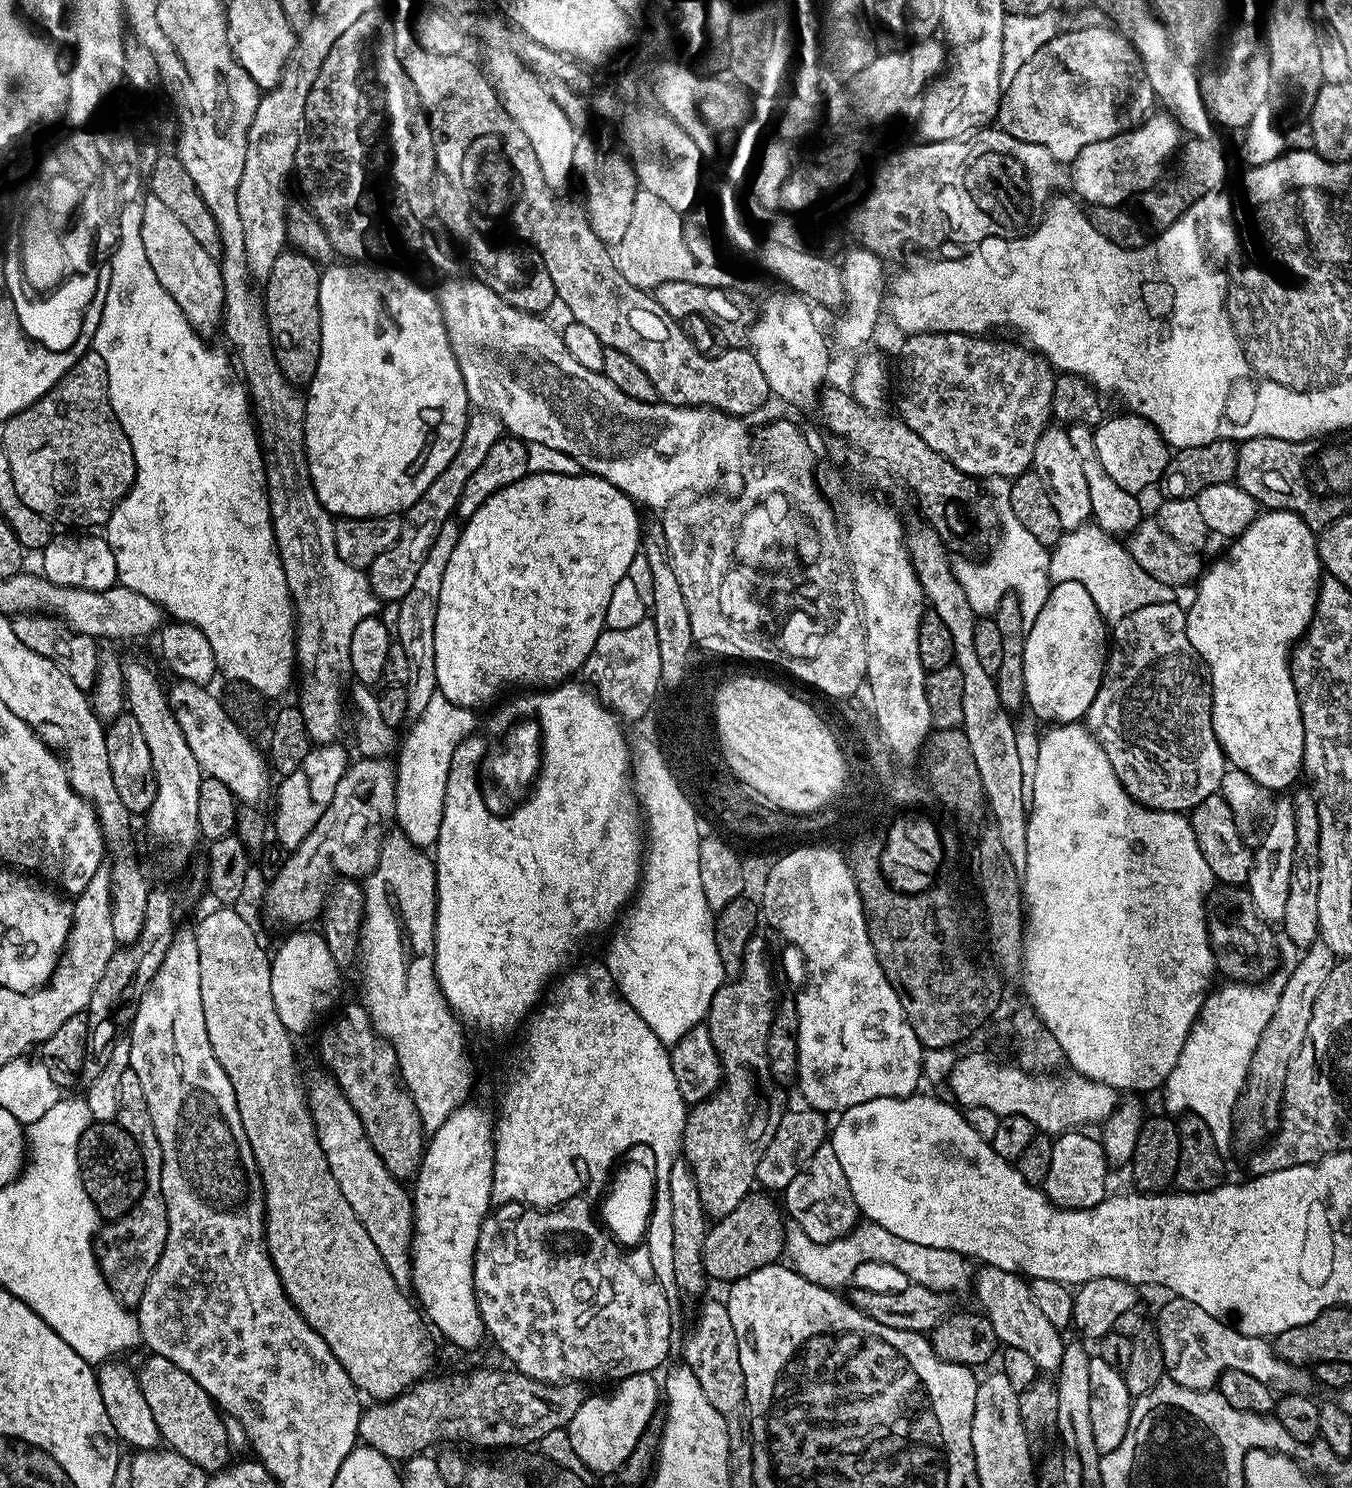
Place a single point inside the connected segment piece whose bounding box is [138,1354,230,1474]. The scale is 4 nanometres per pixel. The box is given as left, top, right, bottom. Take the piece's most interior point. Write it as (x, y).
(185, 1415)

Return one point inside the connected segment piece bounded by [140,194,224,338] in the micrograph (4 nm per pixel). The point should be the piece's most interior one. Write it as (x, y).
(190, 273)

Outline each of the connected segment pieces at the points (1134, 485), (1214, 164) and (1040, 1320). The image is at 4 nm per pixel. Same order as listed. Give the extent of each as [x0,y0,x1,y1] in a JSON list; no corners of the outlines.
[[1093,412,1171,495],[1138,138,1228,230],[974,1266,1066,1373]]

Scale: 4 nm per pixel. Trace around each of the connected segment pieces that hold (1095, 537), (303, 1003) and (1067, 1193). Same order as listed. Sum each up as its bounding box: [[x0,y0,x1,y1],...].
[[1048,522,1177,626],[271,930,340,1034],[1042,1130,1110,1209]]

